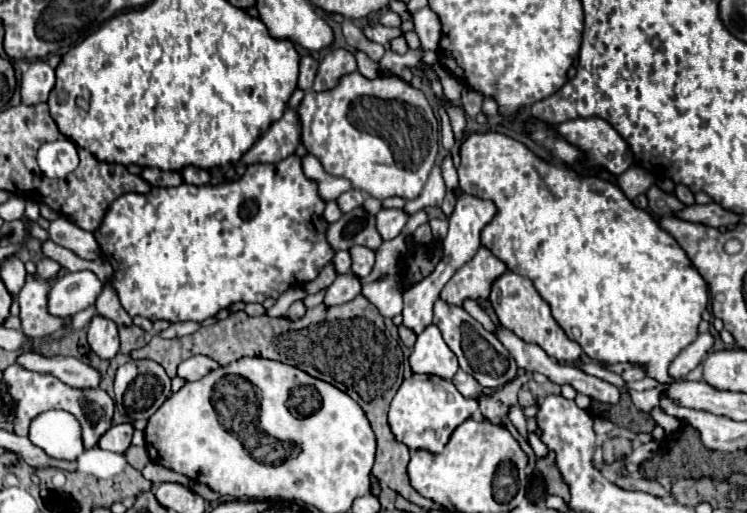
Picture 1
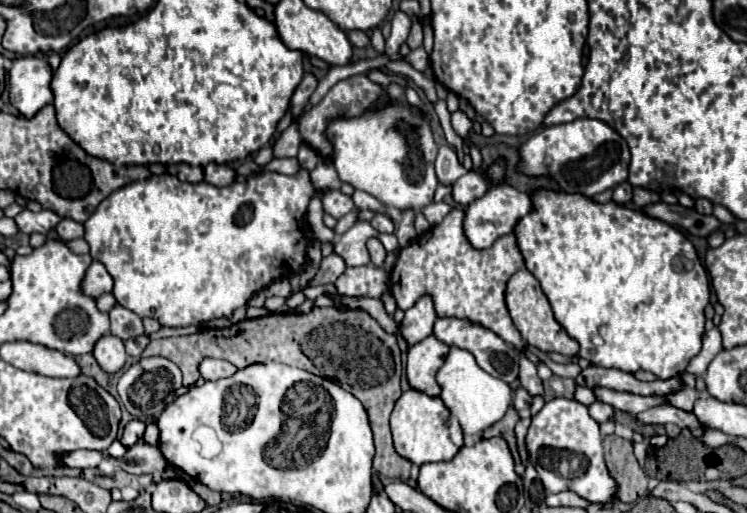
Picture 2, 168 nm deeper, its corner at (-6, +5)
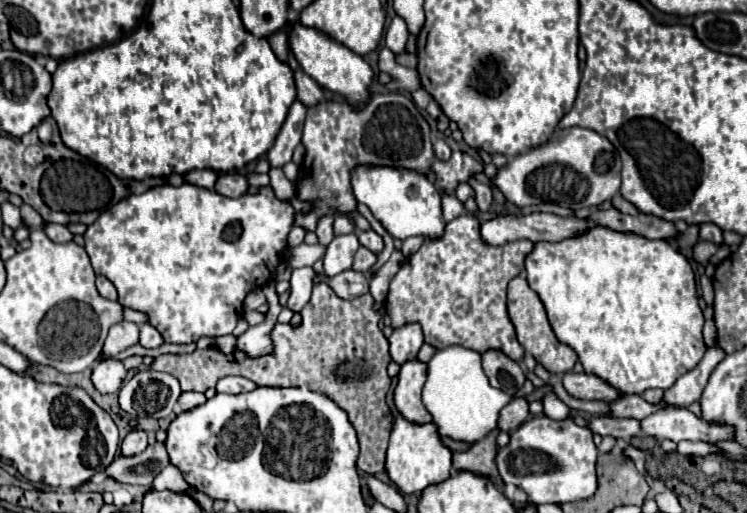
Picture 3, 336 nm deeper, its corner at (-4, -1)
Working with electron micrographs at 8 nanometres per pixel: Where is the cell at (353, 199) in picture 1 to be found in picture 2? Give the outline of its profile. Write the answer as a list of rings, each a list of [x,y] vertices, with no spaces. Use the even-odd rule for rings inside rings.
[[[341,190],[325,192],[325,194],[321,196],[321,200],[323,200],[323,210],[325,210],[327,214],[331,214],[333,218],[345,216],[345,214],[351,212],[353,206],[355,206],[355,204],[353,204],[353,198],[347,196],[347,194],[343,194]]]

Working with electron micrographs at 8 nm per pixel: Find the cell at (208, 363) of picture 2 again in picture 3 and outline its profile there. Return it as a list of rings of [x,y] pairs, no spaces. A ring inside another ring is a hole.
[[[225,376],[219,380],[217,384],[217,392],[225,392],[225,394],[241,394],[241,392],[251,392],[253,388],[257,388],[257,384],[253,384],[247,378],[239,378],[239,376]]]

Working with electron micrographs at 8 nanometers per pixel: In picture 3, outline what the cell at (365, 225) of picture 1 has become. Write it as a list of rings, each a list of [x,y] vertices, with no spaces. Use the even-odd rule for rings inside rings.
[[[359,248],[359,250],[355,252],[355,258],[353,258],[353,266],[351,266],[351,268],[367,274],[369,268],[371,268],[375,262],[377,262],[377,256],[375,256],[373,252],[369,252],[367,248]]]

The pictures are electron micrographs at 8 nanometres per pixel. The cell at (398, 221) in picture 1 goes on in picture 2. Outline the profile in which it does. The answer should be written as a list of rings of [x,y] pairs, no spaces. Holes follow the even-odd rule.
[[[375,214],[375,218],[371,220],[371,226],[377,232],[395,232],[395,224],[393,224],[391,216],[387,216],[387,214]]]

